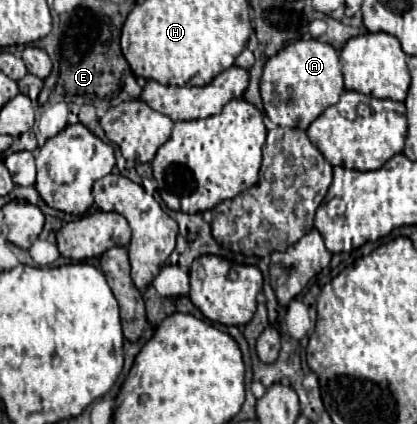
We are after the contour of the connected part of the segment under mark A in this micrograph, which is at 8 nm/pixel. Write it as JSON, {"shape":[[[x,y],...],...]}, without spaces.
{"shape":[[[297,40],[265,62],[259,90],[265,114],[273,124],[307,130],[309,124],[325,108],[337,104],[345,92],[339,54],[333,46],[319,40]]]}

